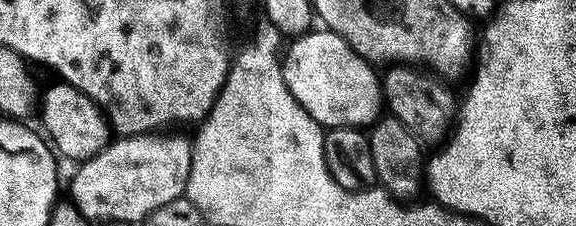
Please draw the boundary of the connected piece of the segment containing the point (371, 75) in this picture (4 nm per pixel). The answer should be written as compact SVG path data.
M309 30L289 43L288 57L282 60L285 89L325 129L371 125L382 112L381 77L337 32L316 31Z

